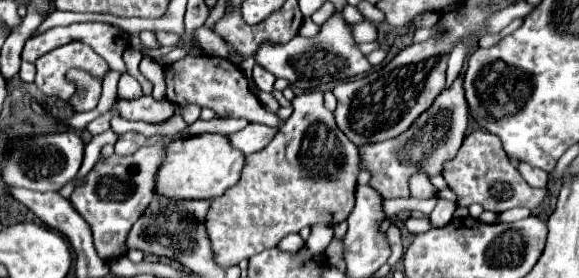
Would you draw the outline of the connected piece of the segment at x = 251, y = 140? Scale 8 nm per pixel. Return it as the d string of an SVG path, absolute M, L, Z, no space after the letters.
M249 123L243 131L233 133L229 139L239 151L249 155L249 153L261 151L263 147L267 147L269 141L277 135L277 131L279 131L279 127L267 127L267 125L261 125L261 123Z

